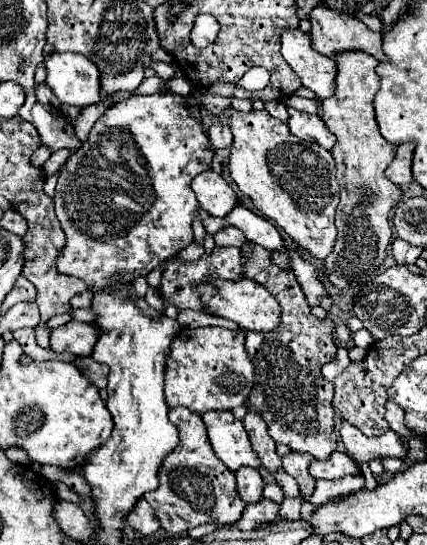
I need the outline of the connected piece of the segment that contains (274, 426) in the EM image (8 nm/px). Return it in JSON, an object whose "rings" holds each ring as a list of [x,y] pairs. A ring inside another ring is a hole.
{"rings":[[[245,243],[241,247],[243,251],[243,273],[245,277],[261,283],[281,305],[281,321],[279,327],[273,331],[245,331],[245,349],[255,365],[255,383],[253,389],[245,401],[247,411],[253,411],[263,417],[263,421],[269,427],[269,435],[275,443],[285,443],[293,451],[303,451],[313,455],[315,459],[327,459],[331,451],[337,449],[337,435],[335,435],[335,421],[333,421],[333,385],[323,379],[321,367],[335,359],[337,345],[333,341],[335,323],[327,319],[317,319],[307,305],[307,297],[303,295],[299,281],[291,273],[291,269],[281,269],[271,261],[271,251],[265,247],[259,247],[255,243]]]}

